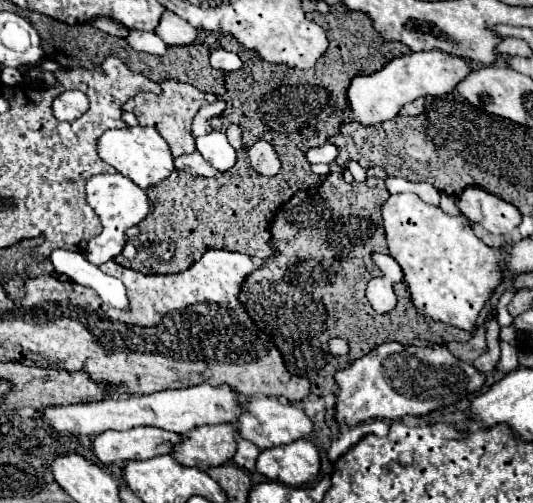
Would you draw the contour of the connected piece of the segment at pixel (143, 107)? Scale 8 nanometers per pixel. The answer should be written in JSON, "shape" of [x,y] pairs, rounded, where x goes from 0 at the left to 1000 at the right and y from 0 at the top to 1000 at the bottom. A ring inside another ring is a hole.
{"shape":[[[315,159],[304,163],[304,191],[293,191],[285,183],[263,183],[251,195],[244,195],[229,219],[233,223],[251,223],[251,231],[259,235],[263,250],[289,250],[304,274],[315,282],[323,310],[341,310],[341,306],[356,306],[368,298],[364,290],[364,274],[356,266],[356,247],[364,239],[364,231],[371,227],[371,219],[394,203],[402,203],[405,191],[402,187],[386,187],[368,179],[356,167],[345,163],[330,163],[330,159]]]}

